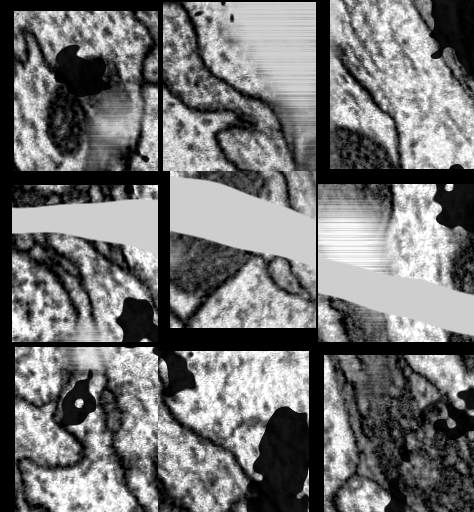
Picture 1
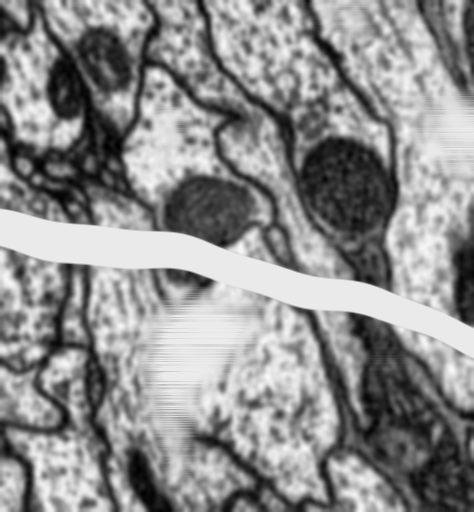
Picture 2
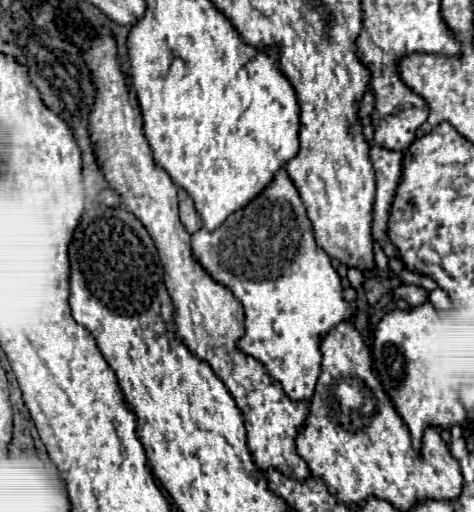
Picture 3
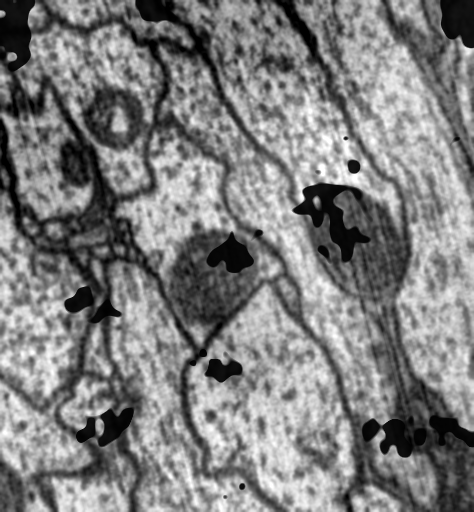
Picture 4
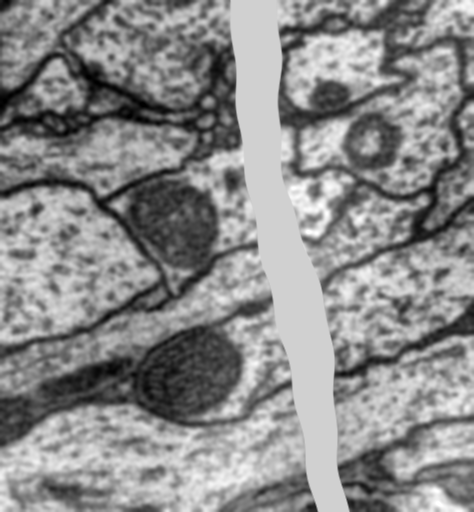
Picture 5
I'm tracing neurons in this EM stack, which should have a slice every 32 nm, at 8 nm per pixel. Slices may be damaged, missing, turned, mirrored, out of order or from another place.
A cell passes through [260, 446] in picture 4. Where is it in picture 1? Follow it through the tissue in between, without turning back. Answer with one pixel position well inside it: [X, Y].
[238, 377]

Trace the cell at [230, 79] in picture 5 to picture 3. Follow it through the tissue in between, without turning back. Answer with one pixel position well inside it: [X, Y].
[413, 294]

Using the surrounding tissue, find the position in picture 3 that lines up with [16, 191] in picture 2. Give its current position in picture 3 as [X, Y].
[447, 272]

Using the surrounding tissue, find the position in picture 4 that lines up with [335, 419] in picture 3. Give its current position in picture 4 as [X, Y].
[128, 100]

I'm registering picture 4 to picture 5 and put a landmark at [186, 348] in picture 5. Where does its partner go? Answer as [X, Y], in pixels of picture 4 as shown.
[333, 249]

